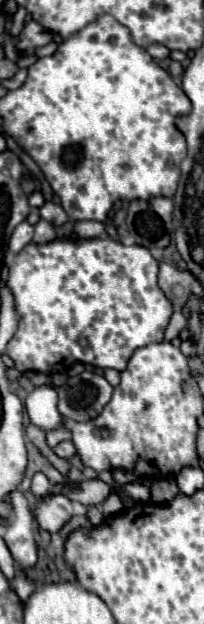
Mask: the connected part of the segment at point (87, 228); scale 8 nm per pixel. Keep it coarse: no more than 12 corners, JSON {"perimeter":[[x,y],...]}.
{"perimeter":[[92,220],[76,222],[80,238],[102,236],[104,224]]}

